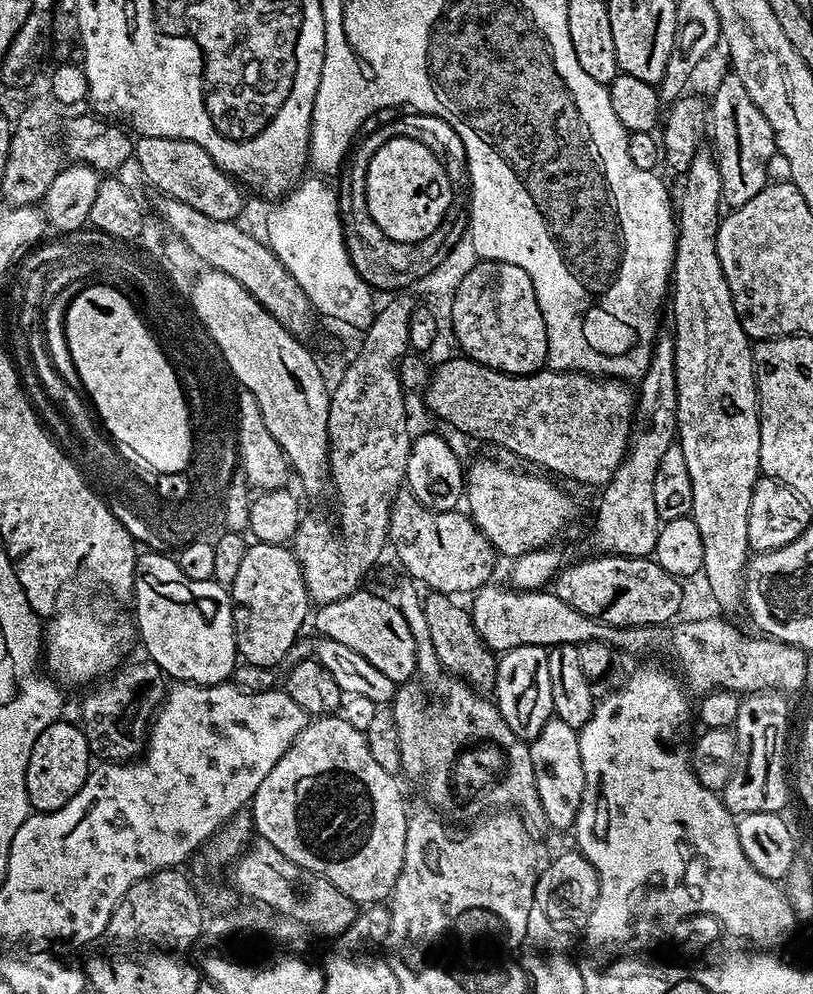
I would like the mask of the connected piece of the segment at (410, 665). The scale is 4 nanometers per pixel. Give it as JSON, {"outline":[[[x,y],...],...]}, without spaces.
{"outline":[[[358,590],[346,598],[338,598],[338,602],[321,604],[315,609],[316,628],[321,637],[342,642],[342,646],[350,646],[372,663],[377,670],[382,670],[386,678],[390,678],[397,686],[407,684],[417,675],[416,643],[414,634],[410,634],[410,626],[406,626],[406,618],[392,605],[391,599],[375,596],[372,592]]]}

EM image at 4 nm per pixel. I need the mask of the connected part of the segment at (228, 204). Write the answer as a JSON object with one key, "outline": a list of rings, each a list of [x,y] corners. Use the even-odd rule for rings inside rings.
{"outline":[[[137,135],[134,140],[134,164],[140,167],[141,174],[157,188],[160,196],[186,202],[186,206],[194,206],[194,210],[206,214],[206,218],[235,221],[236,215],[244,208],[245,193],[241,185],[227,176],[210,154],[198,146],[198,142]]]}

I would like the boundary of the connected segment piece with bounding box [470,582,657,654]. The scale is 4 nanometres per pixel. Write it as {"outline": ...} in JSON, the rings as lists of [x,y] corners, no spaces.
{"outline":[[[489,582],[477,588],[471,597],[470,611],[478,634],[488,648],[497,654],[509,652],[518,646],[542,646],[551,648],[553,644],[582,645],[589,640],[605,641],[613,649],[624,652],[644,652],[652,644],[657,629],[650,628],[613,628],[584,616],[574,606],[566,606],[555,591],[518,592],[511,586],[499,588],[496,582]]]}

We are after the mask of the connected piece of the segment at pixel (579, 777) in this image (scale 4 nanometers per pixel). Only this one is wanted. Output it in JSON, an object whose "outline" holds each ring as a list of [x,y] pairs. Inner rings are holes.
{"outline":[[[550,719],[546,726],[542,726],[542,734],[528,744],[528,753],[534,766],[538,808],[544,811],[545,822],[552,828],[571,829],[578,818],[578,806],[582,802],[584,789],[579,731],[566,726],[566,722]]]}

